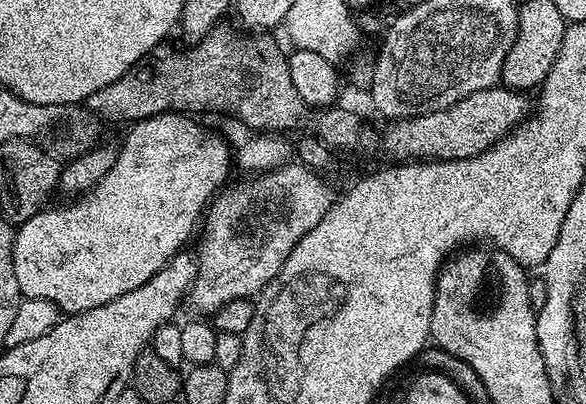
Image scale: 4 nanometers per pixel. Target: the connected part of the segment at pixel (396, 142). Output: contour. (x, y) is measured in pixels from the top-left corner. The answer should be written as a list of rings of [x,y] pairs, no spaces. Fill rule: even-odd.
[[[493,86],[486,90],[474,90],[474,94],[466,94],[466,98],[462,98],[457,104],[451,104],[446,106],[442,110],[434,110],[433,112],[427,112],[421,116],[410,116],[406,120],[394,120],[387,126],[388,129],[384,132],[384,148],[393,156],[393,161],[396,162],[420,162],[425,158],[428,160],[465,160],[466,158],[474,158],[478,154],[482,154],[490,146],[494,146],[502,139],[503,136],[509,136],[514,129],[520,124],[524,123],[530,116],[530,100],[529,97],[523,92],[517,92],[514,88],[506,88],[503,86]]]

